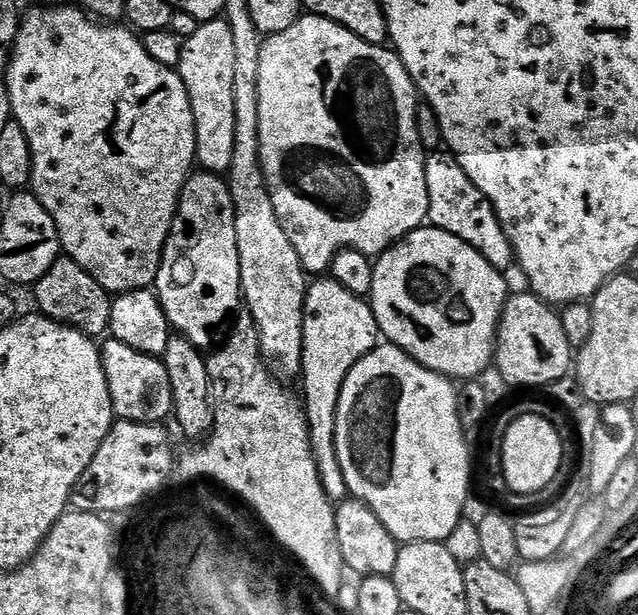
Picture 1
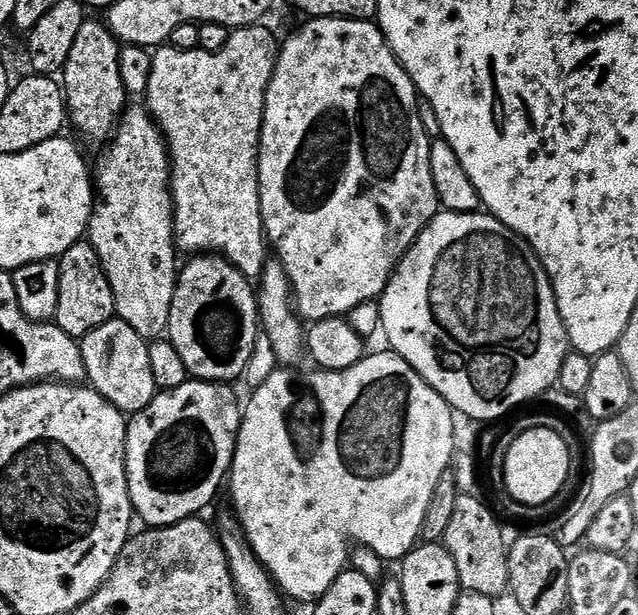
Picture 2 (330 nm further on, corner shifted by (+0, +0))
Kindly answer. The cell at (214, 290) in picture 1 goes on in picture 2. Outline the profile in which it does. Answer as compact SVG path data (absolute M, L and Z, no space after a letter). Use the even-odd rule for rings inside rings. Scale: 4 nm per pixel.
M196 254L188 265L179 269L174 290L174 302L170 306L170 322L166 338L178 350L182 362L186 362L189 377L209 382L233 382L248 368L256 352L256 339L262 336L260 311L256 305L257 289L253 281L242 275L229 260L211 254Z

